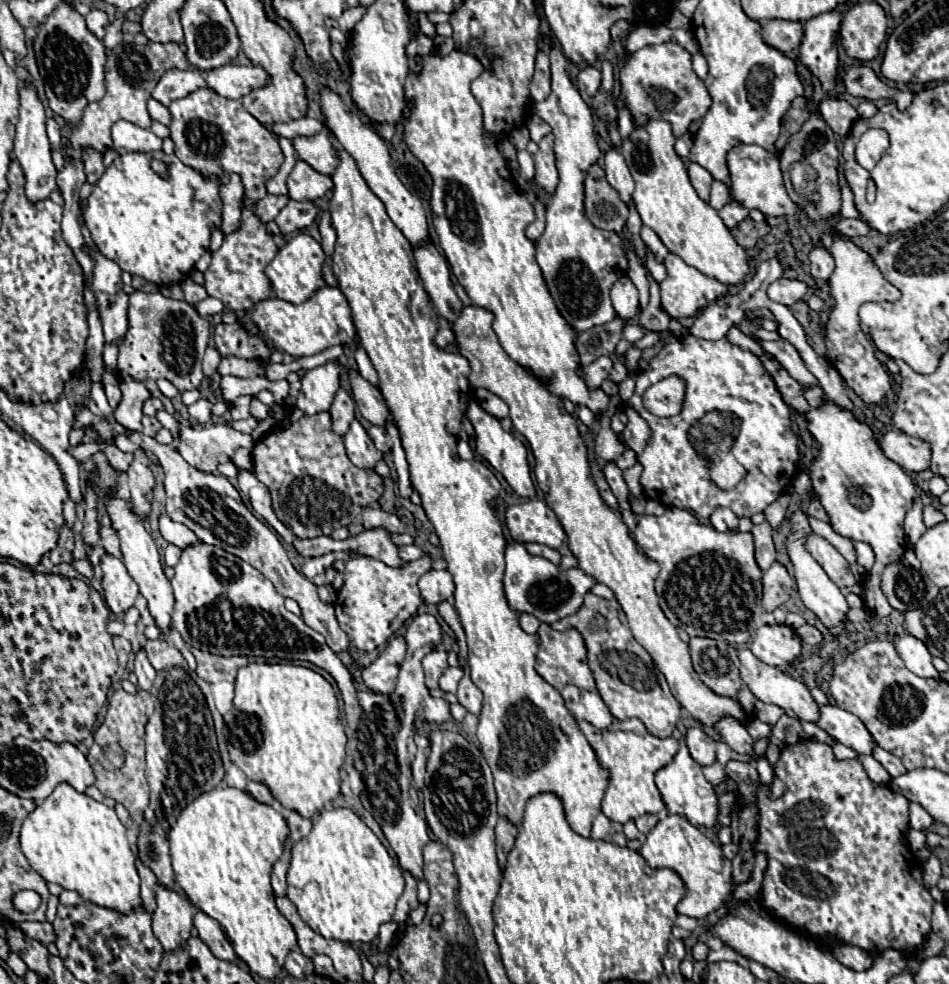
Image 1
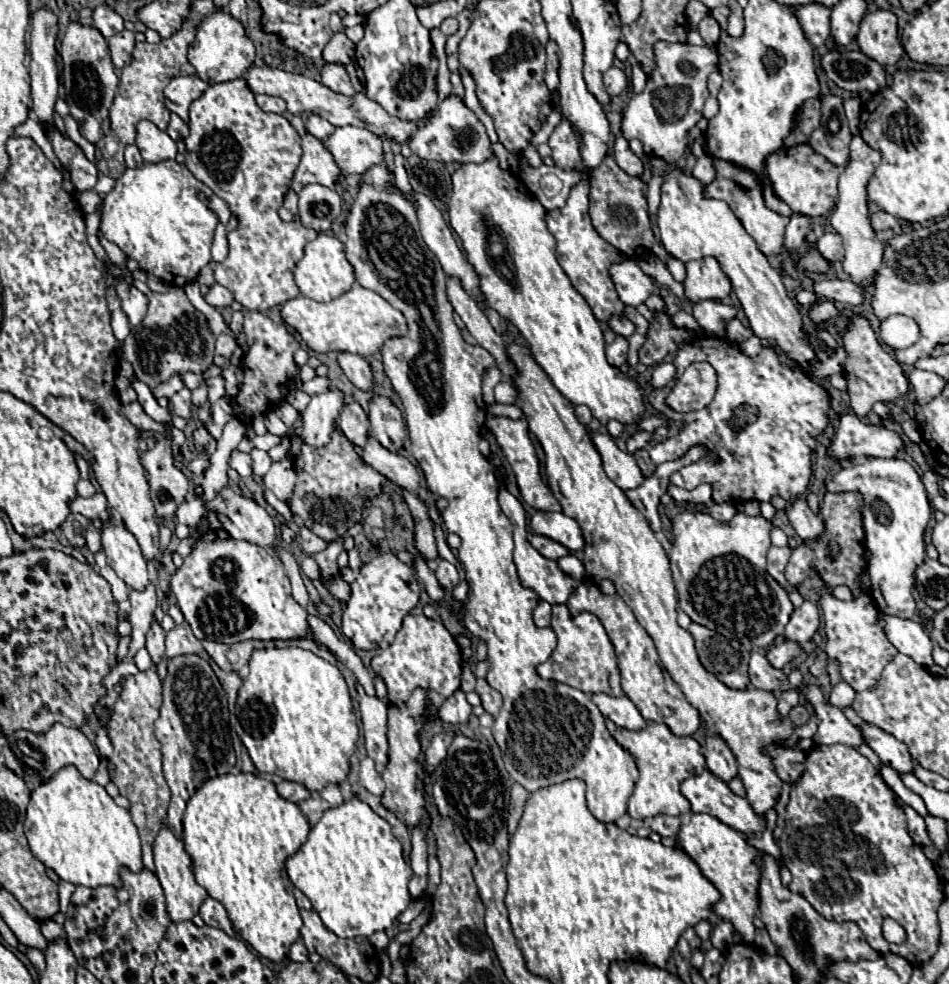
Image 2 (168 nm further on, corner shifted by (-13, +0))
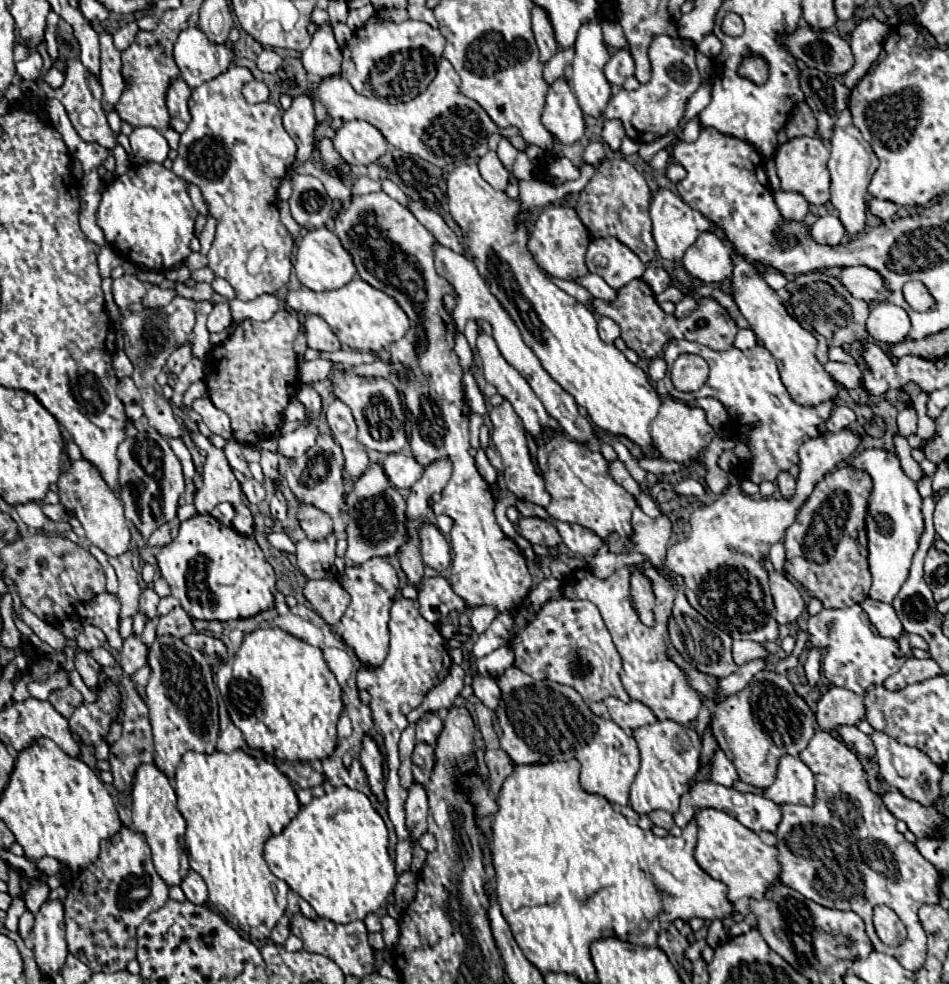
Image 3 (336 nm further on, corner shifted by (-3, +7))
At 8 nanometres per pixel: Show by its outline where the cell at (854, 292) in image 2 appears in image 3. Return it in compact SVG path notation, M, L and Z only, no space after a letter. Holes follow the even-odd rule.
M844 267L840 279L854 297L864 299L866 303L870 301L884 303L888 297L888 287L884 287L884 277L868 267Z

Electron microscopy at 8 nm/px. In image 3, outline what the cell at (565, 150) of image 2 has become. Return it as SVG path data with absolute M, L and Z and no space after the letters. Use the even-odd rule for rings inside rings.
M566 77L556 79L556 83L550 85L546 107L542 113L544 127L554 133L562 143L576 143L584 135L584 113L576 101L576 95L572 95L570 83Z

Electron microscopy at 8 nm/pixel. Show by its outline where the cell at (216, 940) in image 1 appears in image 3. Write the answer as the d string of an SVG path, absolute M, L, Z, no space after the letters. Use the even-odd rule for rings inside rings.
M190 869L190 873L184 877L184 883L180 883L184 895L196 903L196 905L202 905L206 899L208 899L208 891L206 891L206 883L200 875L196 875L196 871Z

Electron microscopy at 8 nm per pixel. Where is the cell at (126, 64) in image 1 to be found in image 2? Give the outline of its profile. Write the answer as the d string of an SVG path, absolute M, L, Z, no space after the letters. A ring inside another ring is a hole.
M188 22L184 24L184 30L172 34L170 38L158 42L158 44L148 44L140 42L134 48L134 58L128 66L122 68L120 72L120 86L116 92L116 98L110 108L110 128L118 136L120 142L124 144L134 144L134 134L136 134L136 124L140 120L150 120L154 122L160 130L166 130L168 120L170 120L170 110L164 104L164 94L162 90L174 76L186 76L186 74L196 74L194 66L188 62L188 46L194 40L194 26Z

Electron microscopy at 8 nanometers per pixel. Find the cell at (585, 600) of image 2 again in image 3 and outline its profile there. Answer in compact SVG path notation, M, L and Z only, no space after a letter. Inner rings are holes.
M652 565L642 567L642 575L652 583L652 593L656 597L656 605L654 605L654 613L662 613L662 623L658 621L656 625L648 627L640 621L638 611L630 599L630 575L632 575L634 567L622 567L618 571L614 571L608 579L598 579L596 575L592 575L590 569L576 569L570 573L570 577L564 581L564 595L568 599L586 599L592 601L602 617L604 623L614 639L614 645L618 647L618 653L624 661L624 669L620 673L622 677L622 685L628 691L628 695L634 701L644 703L646 707L652 709L652 713L658 719L672 719L680 725L688 725L690 721L694 721L698 717L698 711L702 707L702 697L698 691L694 691L688 683L688 677L684 673L682 667L678 667L668 655L666 655L666 623L668 617L672 613L672 601L676 595L674 583L670 577L664 575L662 569L656 569Z

